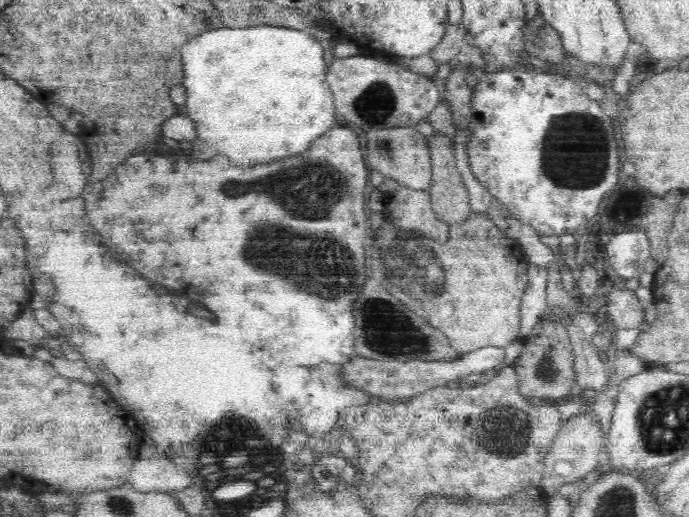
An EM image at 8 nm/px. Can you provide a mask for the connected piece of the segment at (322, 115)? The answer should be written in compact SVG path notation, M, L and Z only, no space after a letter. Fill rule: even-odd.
M216 26L220 30L210 30L210 32L199 33L192 40L189 40L179 50L181 55L181 64L184 67L183 85L186 88L186 102L181 112L194 121L197 136L206 141L216 149L218 154L227 156L232 160L232 164L236 166L256 166L256 164L264 164L264 162L274 162L278 158L296 154L306 150L316 138L328 132L336 123L340 122L335 111L334 102L332 102L332 91L330 90L327 75L327 64L324 62L324 49L310 34L306 32L298 32L298 30L290 30L290 28L280 28L280 26L249 26L248 28L228 28L224 26Z

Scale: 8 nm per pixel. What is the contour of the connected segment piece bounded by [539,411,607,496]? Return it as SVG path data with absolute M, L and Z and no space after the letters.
M586 411L567 419L561 426L560 432L557 432L552 444L549 445L548 456L545 456L544 460L545 472L540 481L541 488L539 491L543 491L550 496L556 495L563 485L576 483L590 472L595 471L596 466L601 461L602 448L607 443L604 436L605 434L596 418L592 418L592 415Z

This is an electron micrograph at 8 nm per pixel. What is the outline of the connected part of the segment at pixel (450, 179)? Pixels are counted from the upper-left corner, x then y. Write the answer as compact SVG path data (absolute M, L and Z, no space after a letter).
M435 132L428 139L428 148L431 154L432 186L428 189L431 196L432 210L442 222L448 225L462 223L471 214L469 192L463 183L460 171L457 170L454 149L446 135Z

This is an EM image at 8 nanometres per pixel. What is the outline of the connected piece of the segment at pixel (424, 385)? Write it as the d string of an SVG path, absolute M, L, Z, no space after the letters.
M496 346L478 348L472 352L460 353L460 358L448 362L422 362L417 358L410 362L380 362L365 356L358 356L352 362L344 364L344 380L355 389L370 393L375 402L384 400L388 402L407 401L418 393L426 392L434 387L453 385L457 378L468 374L489 372L493 368L504 365L504 349Z

